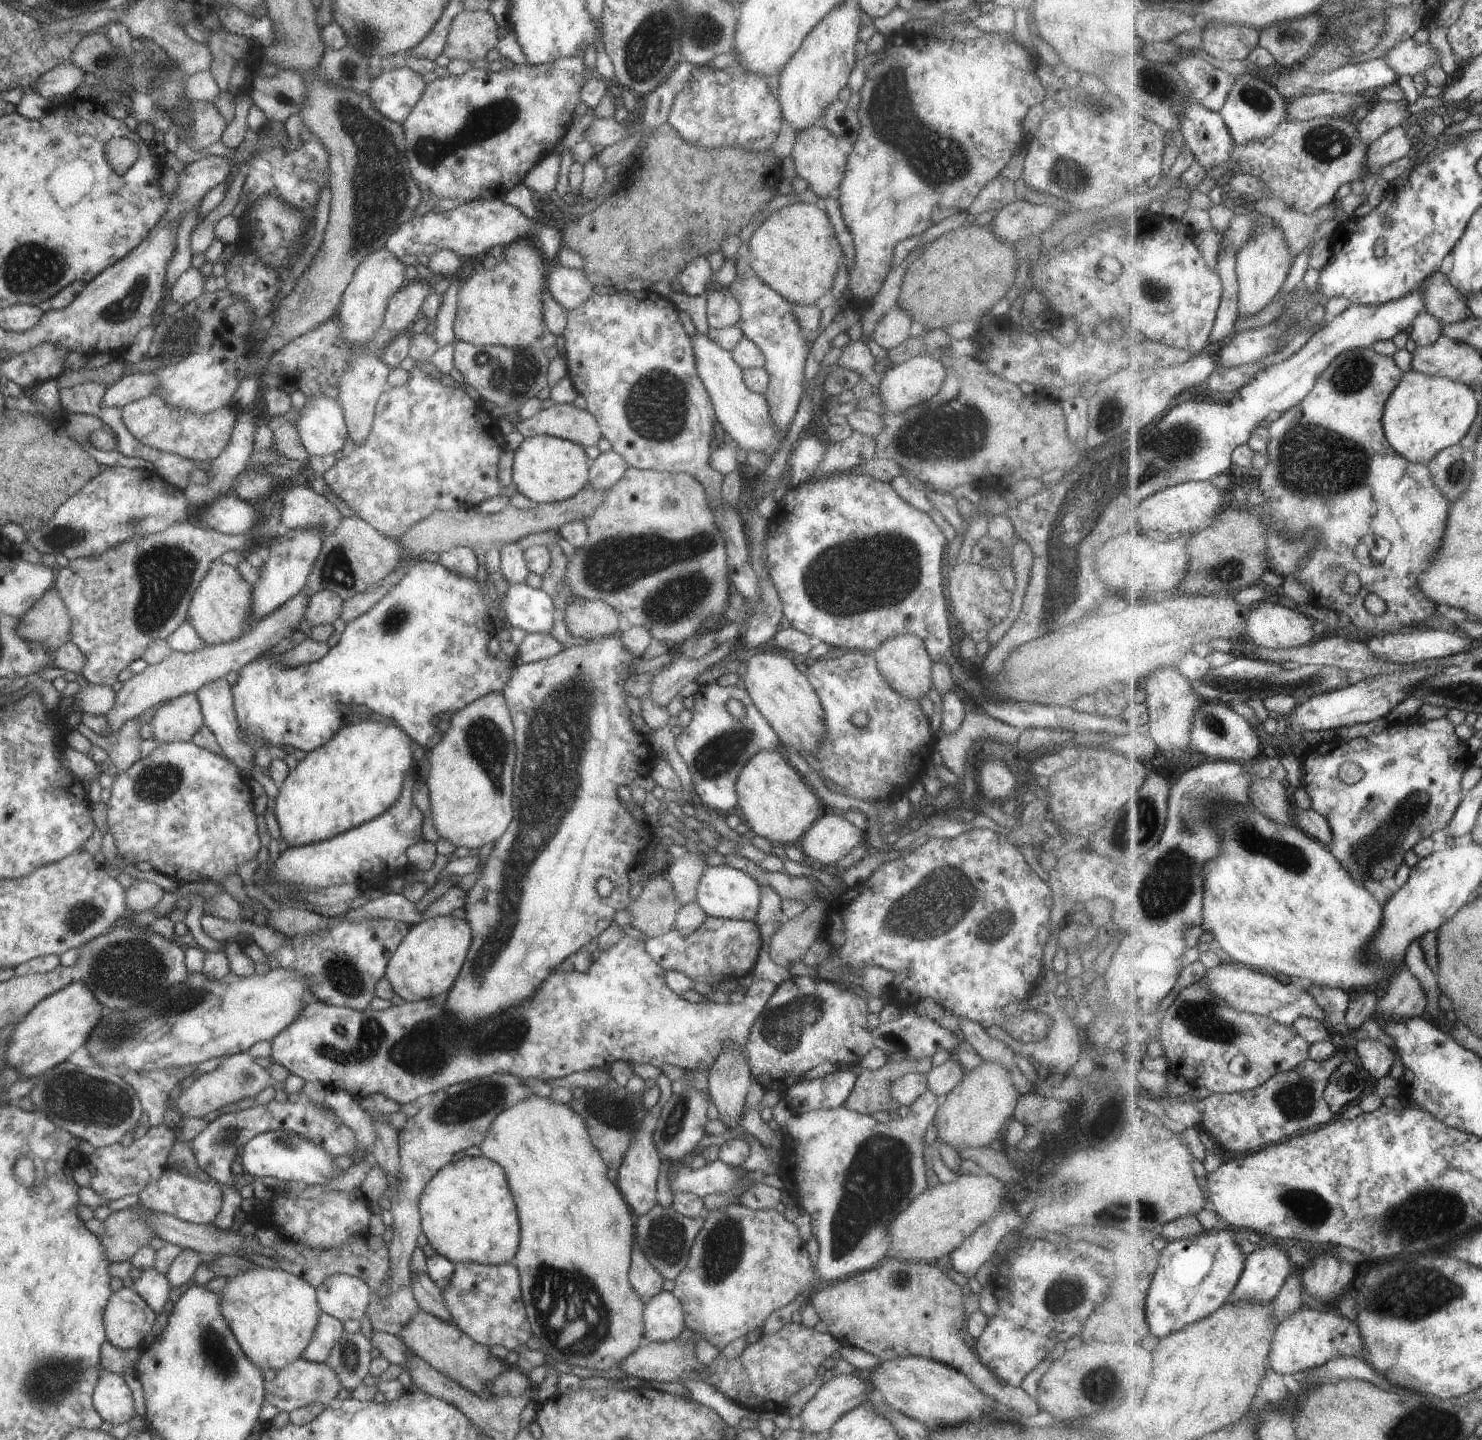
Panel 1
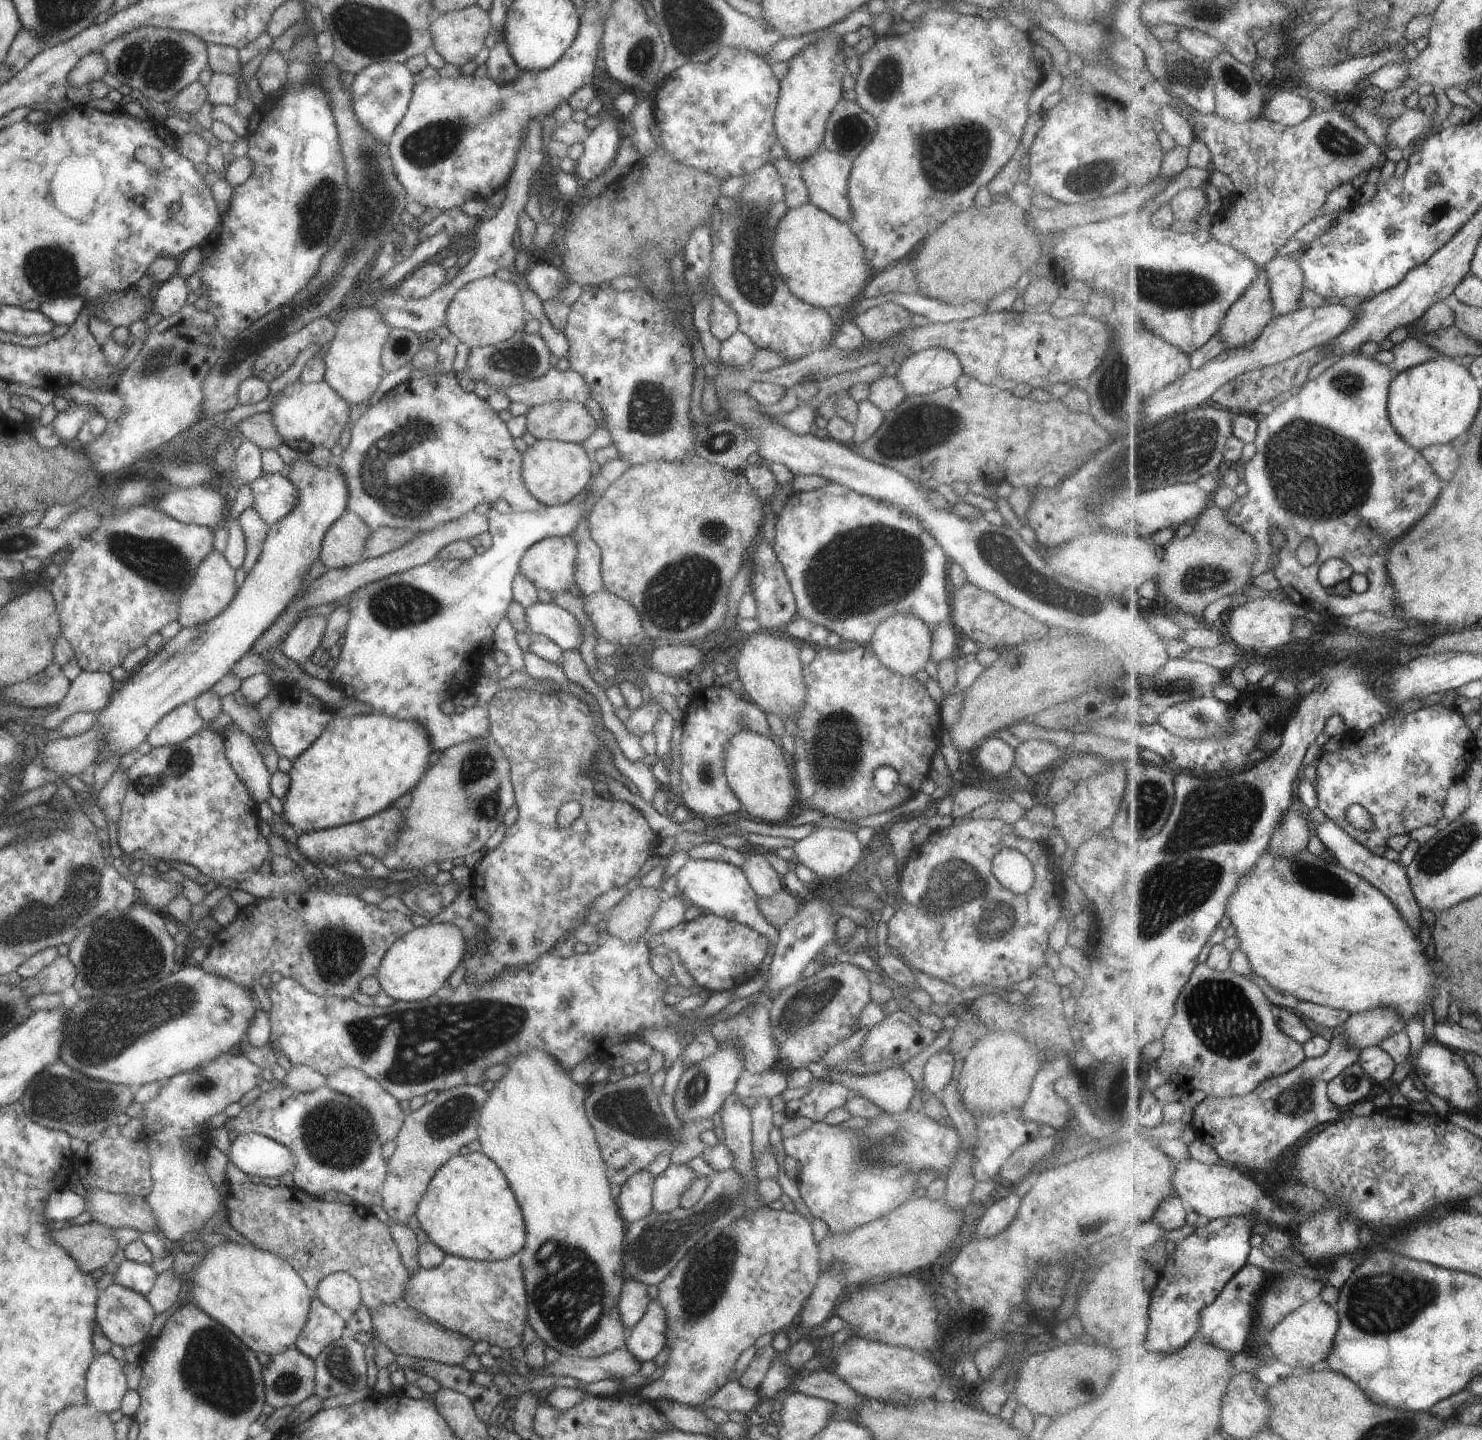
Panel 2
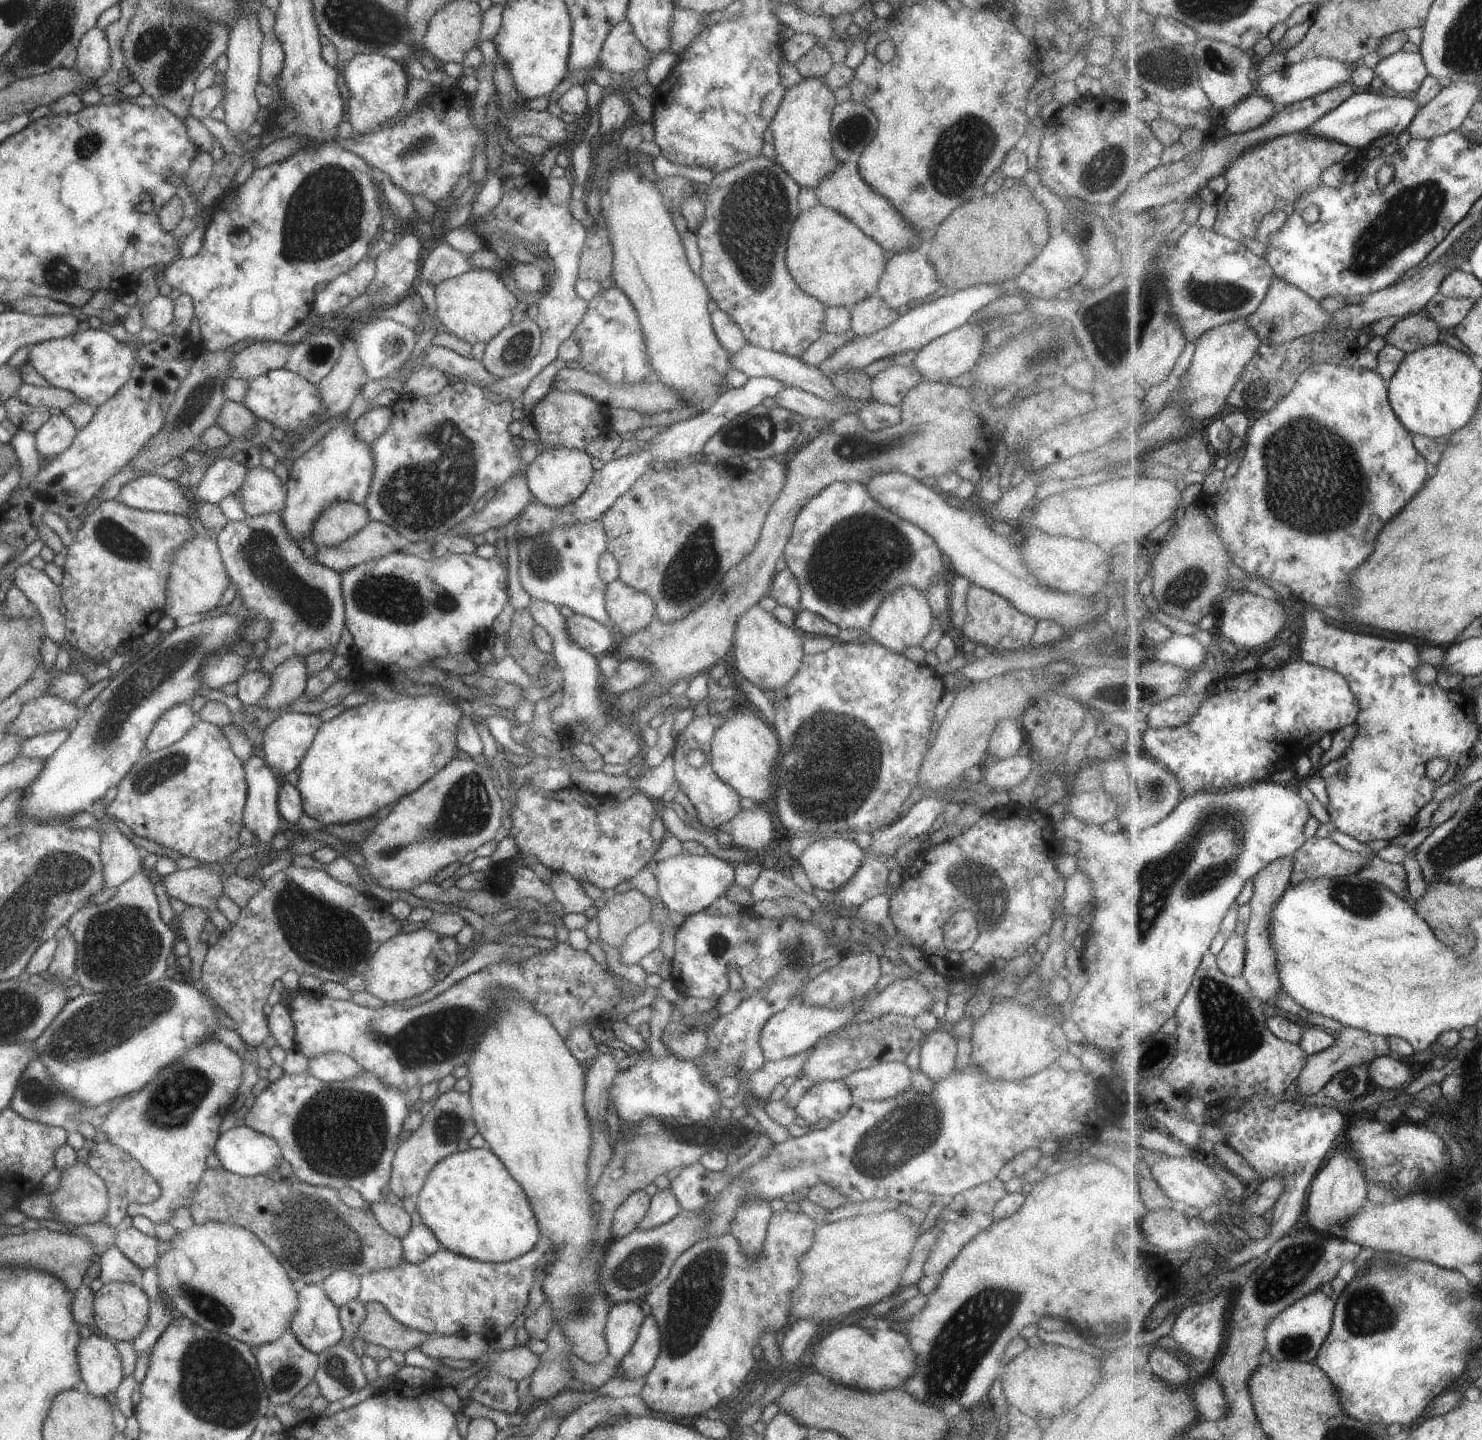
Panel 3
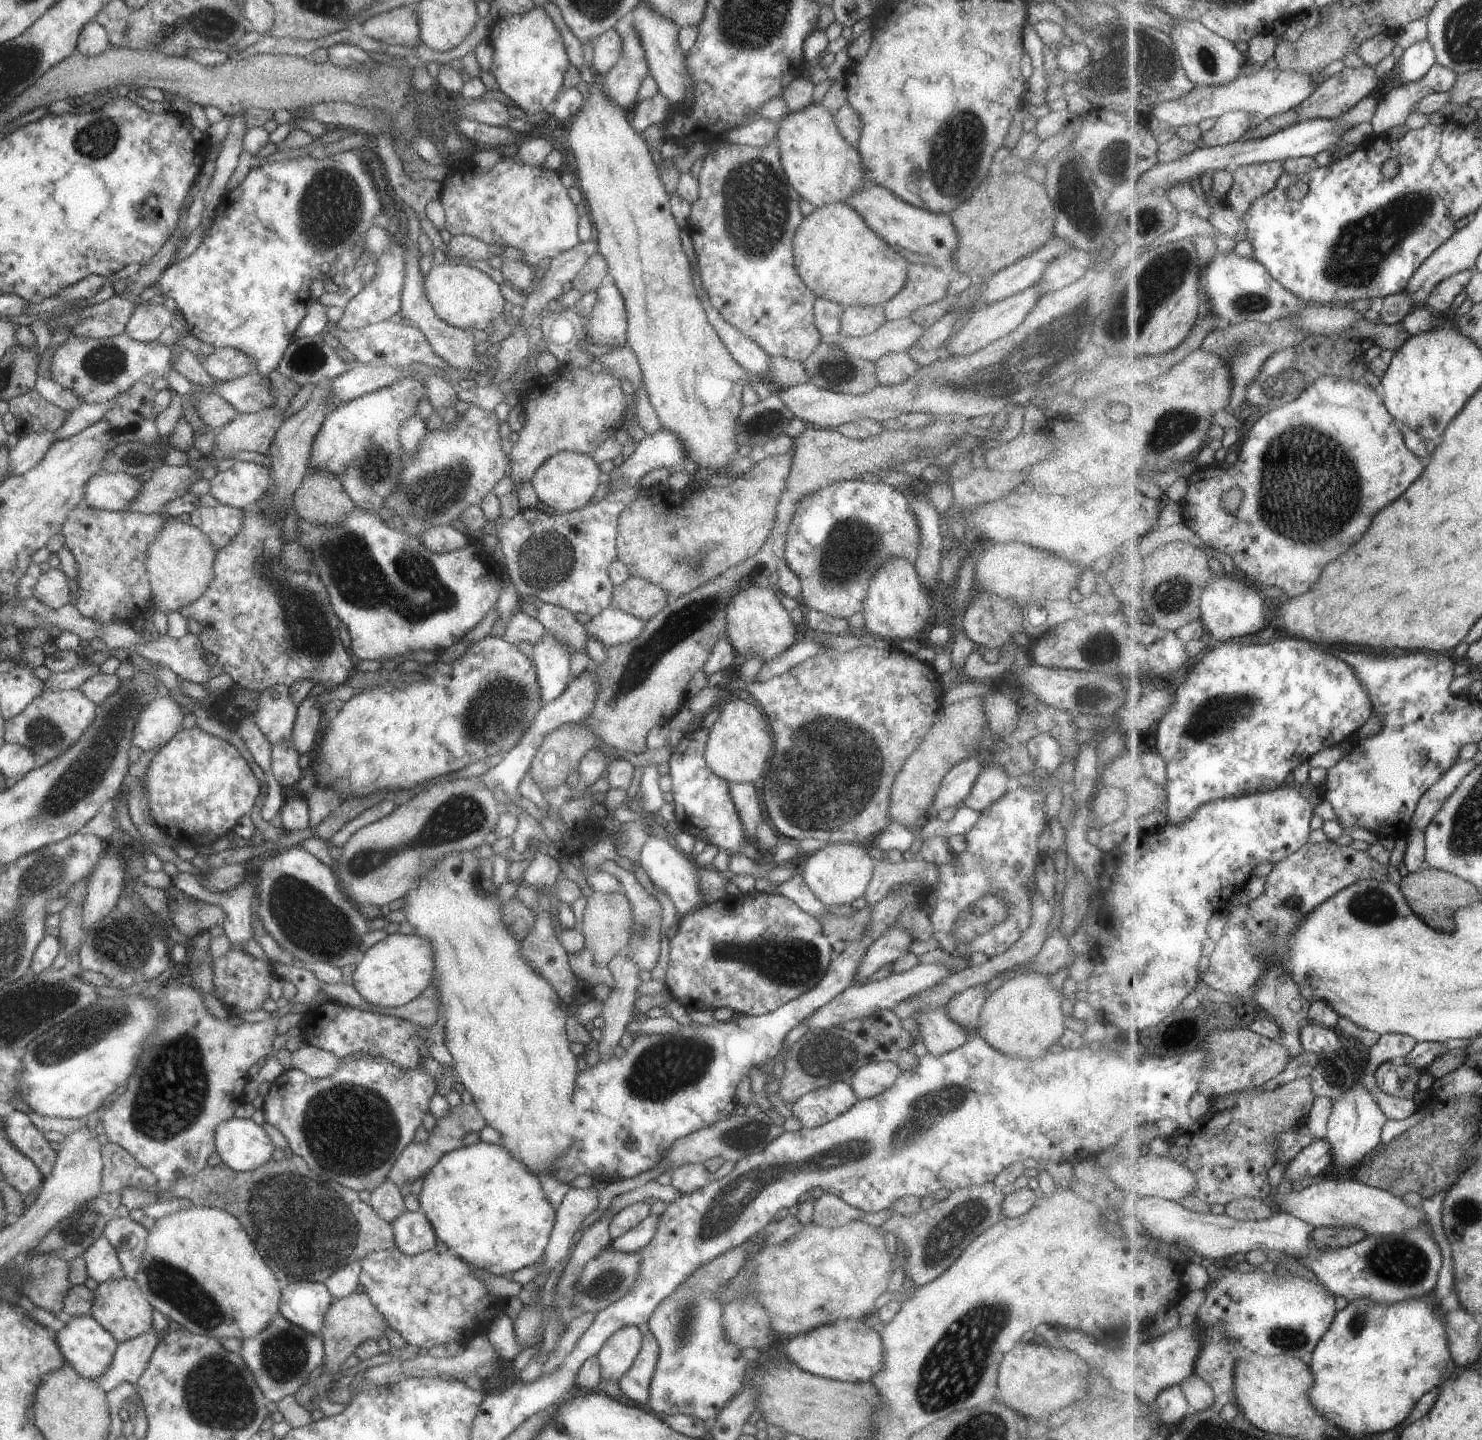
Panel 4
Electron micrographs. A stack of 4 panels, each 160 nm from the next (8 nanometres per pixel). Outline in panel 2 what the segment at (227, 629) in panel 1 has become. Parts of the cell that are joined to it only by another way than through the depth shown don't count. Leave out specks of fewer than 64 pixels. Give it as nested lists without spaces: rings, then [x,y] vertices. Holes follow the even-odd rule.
[[[216,550],[209,551],[200,560],[200,563],[194,568],[187,586],[178,598],[178,617],[176,621],[182,628],[211,620],[229,604],[237,590],[233,574],[235,574],[233,568],[227,564],[224,556]]]

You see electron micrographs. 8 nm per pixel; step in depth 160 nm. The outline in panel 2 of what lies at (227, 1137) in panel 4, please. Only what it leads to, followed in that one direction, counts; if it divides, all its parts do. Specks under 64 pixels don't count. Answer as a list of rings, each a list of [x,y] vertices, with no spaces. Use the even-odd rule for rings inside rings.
[[[257,1133],[238,1134],[235,1140],[229,1143],[227,1158],[246,1175],[255,1174],[259,1177],[278,1178],[285,1172],[292,1173],[295,1166],[295,1157],[286,1146]]]

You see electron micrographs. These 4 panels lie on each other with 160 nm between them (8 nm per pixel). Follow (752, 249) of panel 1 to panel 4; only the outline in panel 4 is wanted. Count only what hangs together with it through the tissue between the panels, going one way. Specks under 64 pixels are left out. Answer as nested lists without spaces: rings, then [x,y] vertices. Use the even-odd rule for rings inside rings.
[[[845,203],[826,204],[820,207],[815,207],[814,210],[801,219],[801,222],[797,225],[792,238],[792,261],[794,269],[797,271],[799,278],[803,281],[803,284],[810,290],[817,299],[827,299],[831,302],[836,302],[844,307],[849,305],[881,305],[896,295],[897,291],[900,291],[901,285],[904,283],[906,262],[888,245],[883,242],[876,234],[873,234],[865,221],[855,212],[854,208],[847,206]]]

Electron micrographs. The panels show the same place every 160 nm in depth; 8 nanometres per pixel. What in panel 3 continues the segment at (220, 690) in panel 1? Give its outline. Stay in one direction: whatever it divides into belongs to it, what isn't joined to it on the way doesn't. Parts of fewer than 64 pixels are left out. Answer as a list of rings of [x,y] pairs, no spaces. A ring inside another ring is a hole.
[[[255,754],[251,755],[247,760],[242,764],[242,767],[244,768],[244,777],[247,787],[247,794],[244,804],[244,809],[242,812],[242,824],[243,827],[248,828],[253,832],[253,836],[257,838],[257,843],[253,844],[259,844],[260,842],[267,842],[276,832],[279,823],[281,822],[281,816],[279,816],[279,812],[277,810],[276,802],[278,801],[277,798],[277,780],[276,774],[264,763],[264,760],[262,757],[255,756]]]

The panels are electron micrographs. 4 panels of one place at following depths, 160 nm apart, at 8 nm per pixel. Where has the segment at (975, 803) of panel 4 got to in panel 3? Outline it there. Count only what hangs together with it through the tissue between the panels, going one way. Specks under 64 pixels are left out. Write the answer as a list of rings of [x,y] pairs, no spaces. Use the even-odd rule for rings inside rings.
[[[1013,755],[1001,760],[984,762],[985,775],[981,781],[991,788],[1006,791],[1019,784],[1035,766],[1029,755]]]

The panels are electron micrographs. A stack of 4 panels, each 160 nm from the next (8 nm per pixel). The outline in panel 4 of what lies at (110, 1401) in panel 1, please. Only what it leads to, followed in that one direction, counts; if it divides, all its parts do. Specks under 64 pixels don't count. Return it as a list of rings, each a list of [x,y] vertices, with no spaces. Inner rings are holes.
[[[91,1315],[66,1317],[66,1320],[65,1326],[54,1334],[65,1362],[84,1379],[97,1380],[112,1363],[118,1342]]]

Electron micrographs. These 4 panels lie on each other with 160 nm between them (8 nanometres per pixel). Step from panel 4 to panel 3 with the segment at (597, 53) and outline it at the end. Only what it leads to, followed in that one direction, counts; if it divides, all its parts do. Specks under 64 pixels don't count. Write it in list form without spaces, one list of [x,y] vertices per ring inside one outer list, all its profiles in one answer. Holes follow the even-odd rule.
[[[623,17],[605,36],[598,54],[598,68],[628,73],[647,68],[652,60],[650,52],[635,38],[629,22]]]

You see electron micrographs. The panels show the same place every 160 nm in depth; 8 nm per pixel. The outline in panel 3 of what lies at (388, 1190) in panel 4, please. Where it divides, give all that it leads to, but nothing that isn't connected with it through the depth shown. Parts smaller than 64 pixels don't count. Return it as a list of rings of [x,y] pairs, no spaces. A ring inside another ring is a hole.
[[[386,1200],[371,1203],[368,1206],[375,1220],[394,1237],[401,1238],[411,1228],[409,1214],[397,1204],[389,1204]]]

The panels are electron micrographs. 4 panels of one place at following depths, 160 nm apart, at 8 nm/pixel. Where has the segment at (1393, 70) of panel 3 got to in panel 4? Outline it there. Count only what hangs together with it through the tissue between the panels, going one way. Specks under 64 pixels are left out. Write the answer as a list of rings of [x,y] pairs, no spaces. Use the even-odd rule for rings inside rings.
[[[1428,38],[1414,43],[1397,59],[1398,81],[1409,85],[1421,80],[1437,64],[1437,53]]]

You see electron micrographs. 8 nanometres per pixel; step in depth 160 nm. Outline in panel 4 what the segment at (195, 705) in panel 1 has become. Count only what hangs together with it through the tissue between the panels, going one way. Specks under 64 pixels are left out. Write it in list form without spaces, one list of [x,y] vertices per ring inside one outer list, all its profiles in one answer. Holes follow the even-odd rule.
[[[169,695],[153,697],[137,715],[130,744],[142,751],[162,747],[180,730],[183,717],[181,707]]]

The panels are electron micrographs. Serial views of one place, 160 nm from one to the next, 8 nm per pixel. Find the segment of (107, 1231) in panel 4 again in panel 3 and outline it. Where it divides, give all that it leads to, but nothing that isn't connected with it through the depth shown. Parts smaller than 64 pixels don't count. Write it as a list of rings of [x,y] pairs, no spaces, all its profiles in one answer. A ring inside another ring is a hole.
[[[125,1223],[115,1226],[114,1237],[117,1250],[142,1271],[156,1262],[156,1237],[140,1233]]]

